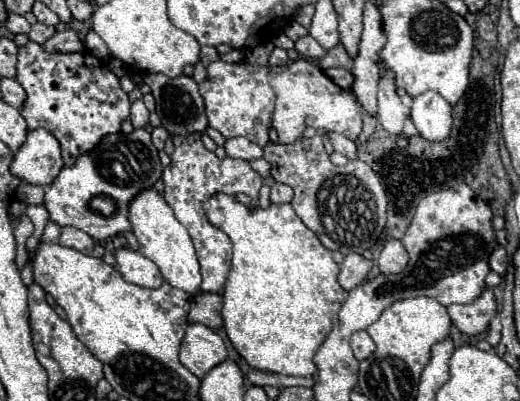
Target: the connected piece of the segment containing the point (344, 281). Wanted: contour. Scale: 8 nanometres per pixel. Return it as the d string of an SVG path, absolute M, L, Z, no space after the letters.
M348 254L344 258L344 262L340 264L340 274L338 274L338 284L348 292L352 288L356 288L358 284L362 284L368 276L372 268L372 262L368 262L366 258L362 258L360 254Z

